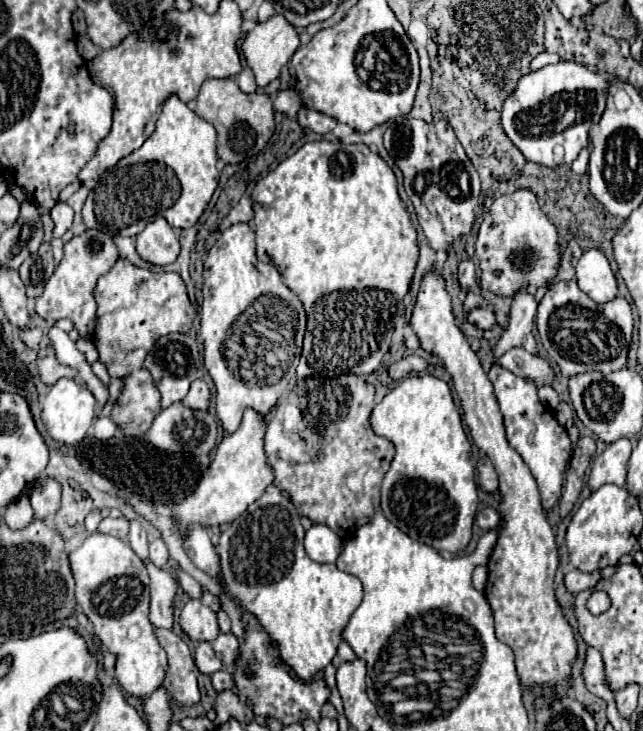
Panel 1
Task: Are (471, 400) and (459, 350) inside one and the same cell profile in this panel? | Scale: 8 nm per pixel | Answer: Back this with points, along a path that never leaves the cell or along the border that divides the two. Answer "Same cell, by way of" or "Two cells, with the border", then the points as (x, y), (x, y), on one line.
Same cell, by way of (469, 374)

